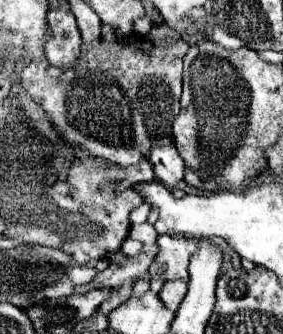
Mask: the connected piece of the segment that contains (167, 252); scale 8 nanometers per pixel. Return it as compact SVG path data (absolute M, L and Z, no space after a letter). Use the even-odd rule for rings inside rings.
M158 236L160 252L152 264L152 272L164 280L188 280L188 260L196 252L196 240Z

